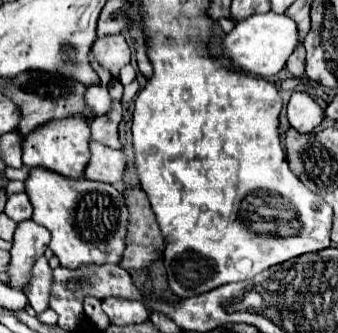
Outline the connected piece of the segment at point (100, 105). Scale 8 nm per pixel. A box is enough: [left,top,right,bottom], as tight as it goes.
[86,86,112,114]

